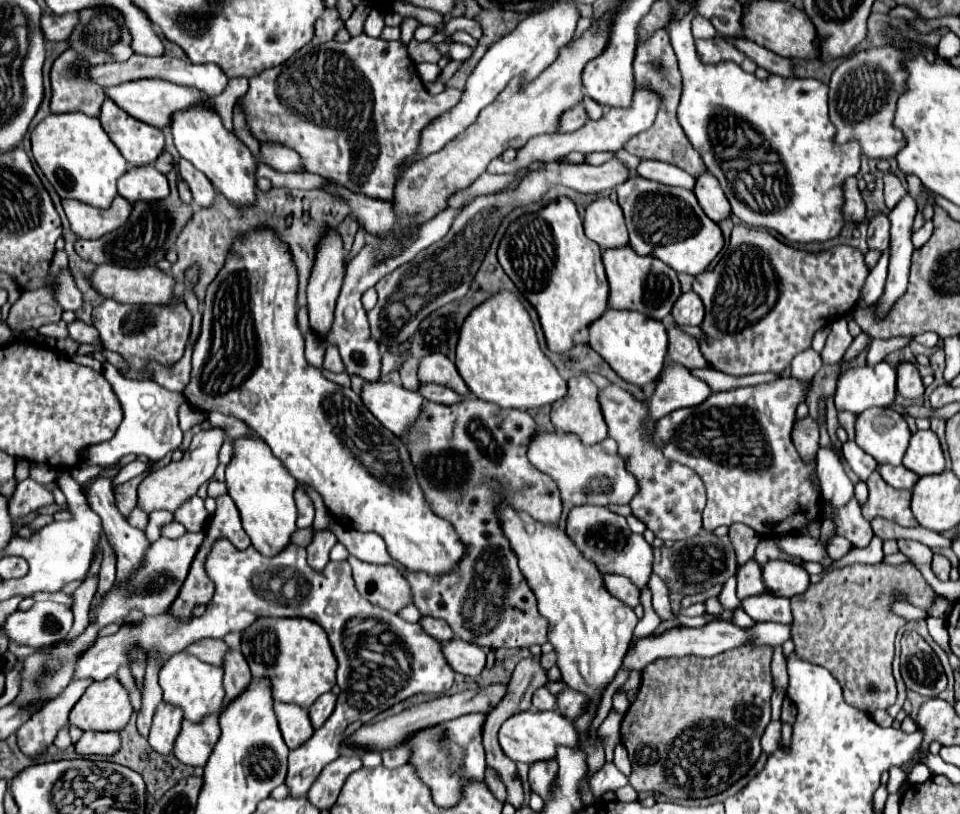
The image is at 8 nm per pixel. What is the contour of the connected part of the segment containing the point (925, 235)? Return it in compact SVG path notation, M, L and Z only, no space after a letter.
M928 220L928 222L918 230L918 232L912 234L912 242L914 242L916 248L920 248L922 244L926 244L926 240L928 240L930 236L932 236L932 222Z

